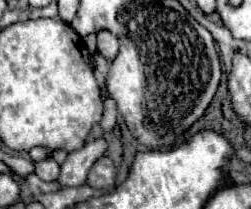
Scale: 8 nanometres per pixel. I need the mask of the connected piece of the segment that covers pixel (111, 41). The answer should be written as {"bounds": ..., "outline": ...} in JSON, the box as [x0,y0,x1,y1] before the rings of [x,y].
{"bounds":[97,32,119,62],"outline":[[[99,32],[97,34],[97,48],[99,48],[99,54],[103,54],[109,62],[113,62],[119,54],[119,40],[111,32]]]}

